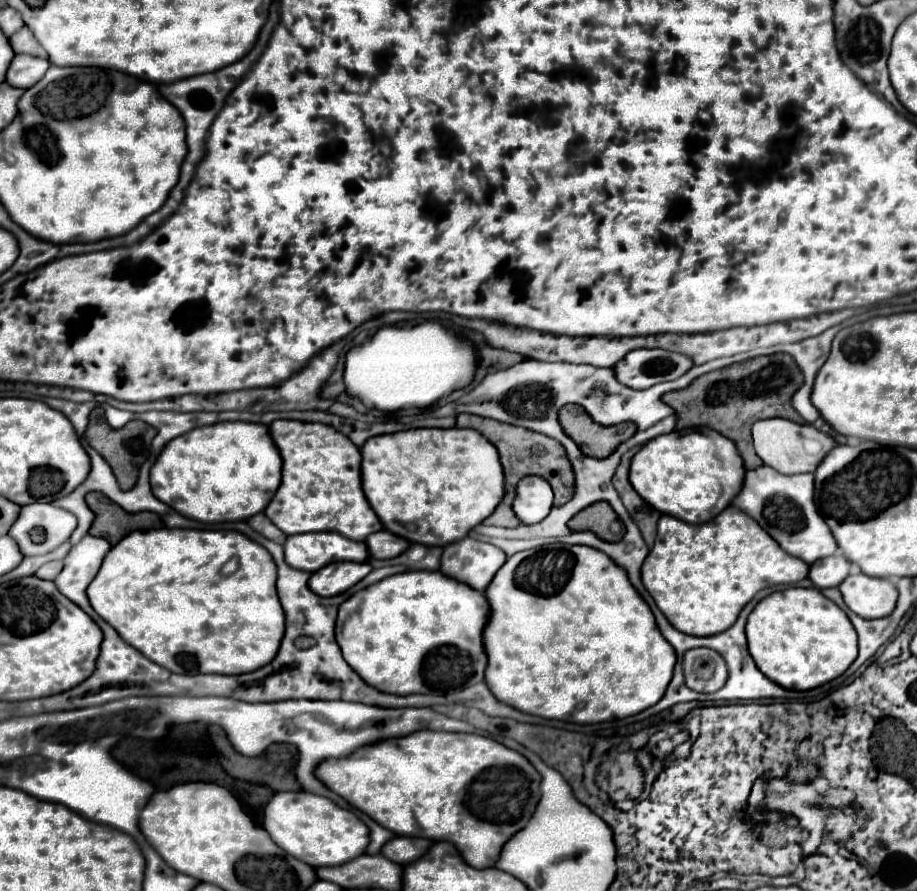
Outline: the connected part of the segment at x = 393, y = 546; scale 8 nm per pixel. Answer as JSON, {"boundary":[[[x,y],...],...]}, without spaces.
{"boundary":[[[378,531],[374,535],[368,535],[364,543],[368,547],[370,557],[374,557],[374,559],[398,557],[410,545],[406,539],[402,539],[398,535],[392,535],[390,531]]]}

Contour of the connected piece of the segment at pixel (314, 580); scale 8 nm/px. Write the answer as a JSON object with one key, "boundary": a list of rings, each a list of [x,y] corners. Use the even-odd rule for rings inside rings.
{"boundary":[[[352,561],[330,563],[320,571],[312,573],[310,589],[322,597],[334,597],[354,587],[370,571],[372,571],[372,565],[366,561],[364,563],[352,563]]]}

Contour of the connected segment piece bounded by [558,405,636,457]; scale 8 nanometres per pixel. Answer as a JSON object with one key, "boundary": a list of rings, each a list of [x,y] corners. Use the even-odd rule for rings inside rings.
{"boundary":[[[580,405],[562,407],[558,411],[558,421],[566,435],[570,435],[570,439],[574,439],[580,451],[588,457],[608,457],[620,443],[636,433],[634,423],[620,423],[610,427],[594,423]]]}

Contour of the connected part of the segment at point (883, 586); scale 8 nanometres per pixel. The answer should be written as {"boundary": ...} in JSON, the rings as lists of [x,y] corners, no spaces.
{"boundary":[[[864,573],[848,575],[840,585],[840,593],[844,597],[844,603],[864,619],[890,615],[898,599],[898,589],[892,581],[868,577]]]}

